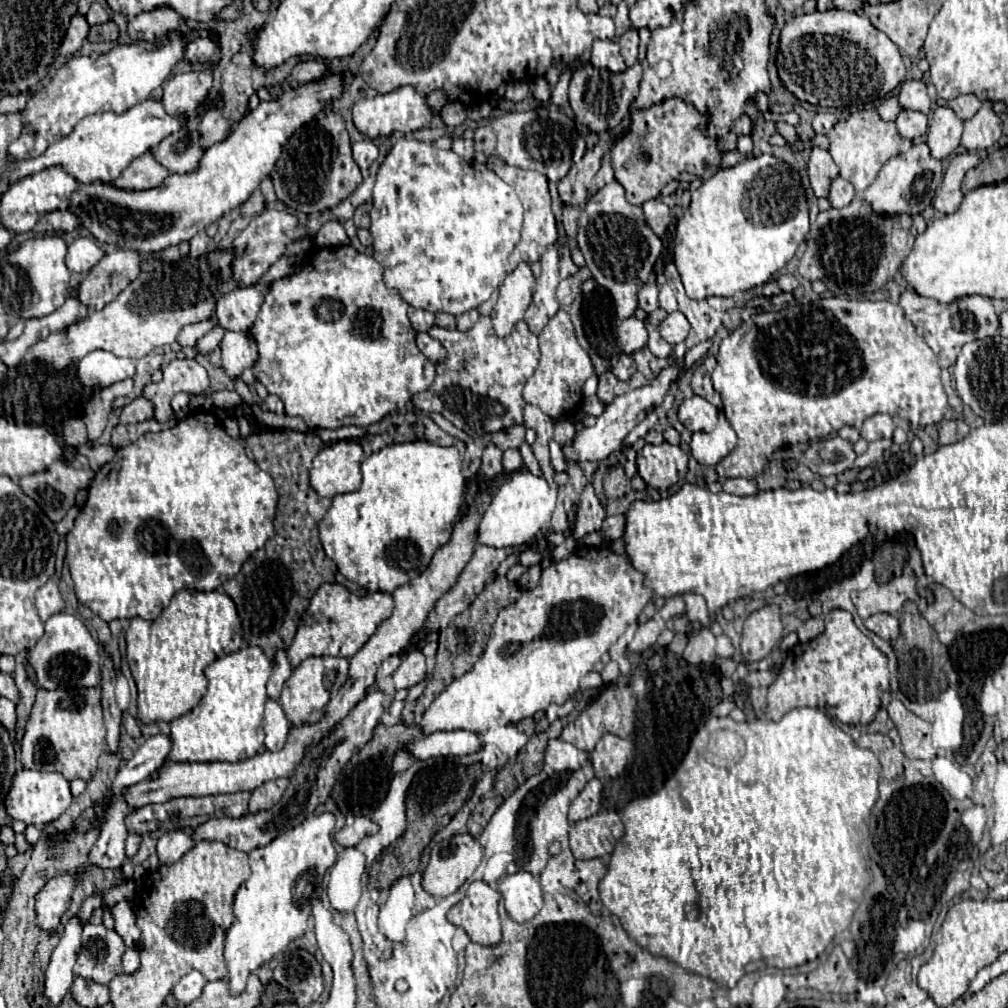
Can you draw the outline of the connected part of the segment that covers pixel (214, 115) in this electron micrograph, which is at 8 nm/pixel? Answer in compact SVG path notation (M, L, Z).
M208 109L206 115L198 123L198 133L200 133L200 145L202 149L212 147L214 143L220 143L226 139L228 125L218 109Z

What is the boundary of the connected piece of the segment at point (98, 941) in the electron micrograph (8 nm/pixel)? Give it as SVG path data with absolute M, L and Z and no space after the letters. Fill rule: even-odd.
M84 925L82 949L74 965L74 973L96 983L108 985L112 977L122 973L122 957L126 947L120 943L120 935L104 925Z

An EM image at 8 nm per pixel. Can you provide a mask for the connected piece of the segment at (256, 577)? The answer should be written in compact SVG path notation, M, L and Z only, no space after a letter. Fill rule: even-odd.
M260 431L252 433L244 447L246 455L266 469L278 487L278 507L274 519L274 539L262 551L256 551L242 571L228 579L222 589L236 603L248 645L258 645L268 659L274 659L278 649L292 643L296 625L304 615L312 595L322 583L334 583L336 565L326 557L320 539L318 523L330 507L330 499L320 497L308 483L308 469L302 465L302 447L306 437L296 431ZM284 543L284 551L282 551Z

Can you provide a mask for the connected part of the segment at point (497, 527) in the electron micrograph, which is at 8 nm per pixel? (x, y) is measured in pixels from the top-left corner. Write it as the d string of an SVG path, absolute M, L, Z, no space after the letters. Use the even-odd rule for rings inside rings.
M530 471L516 473L508 483L504 483L492 497L478 525L478 541L488 547L516 547L532 539L540 529L550 525L552 511L556 507L556 491L546 483L544 477L536 477Z

